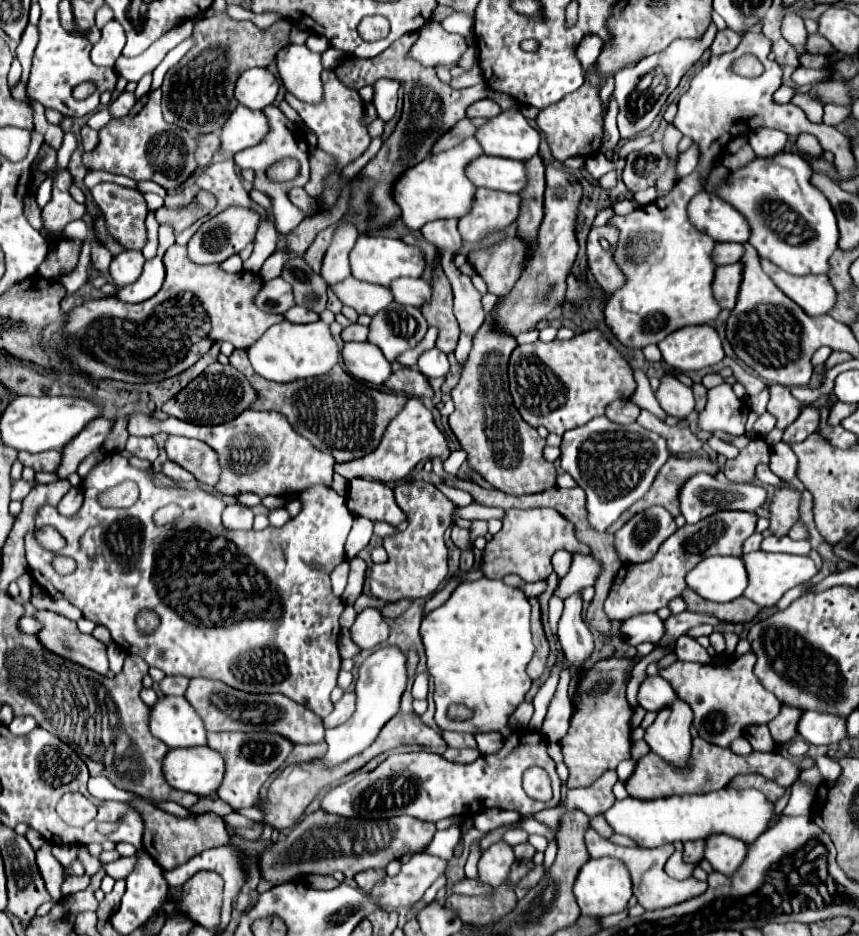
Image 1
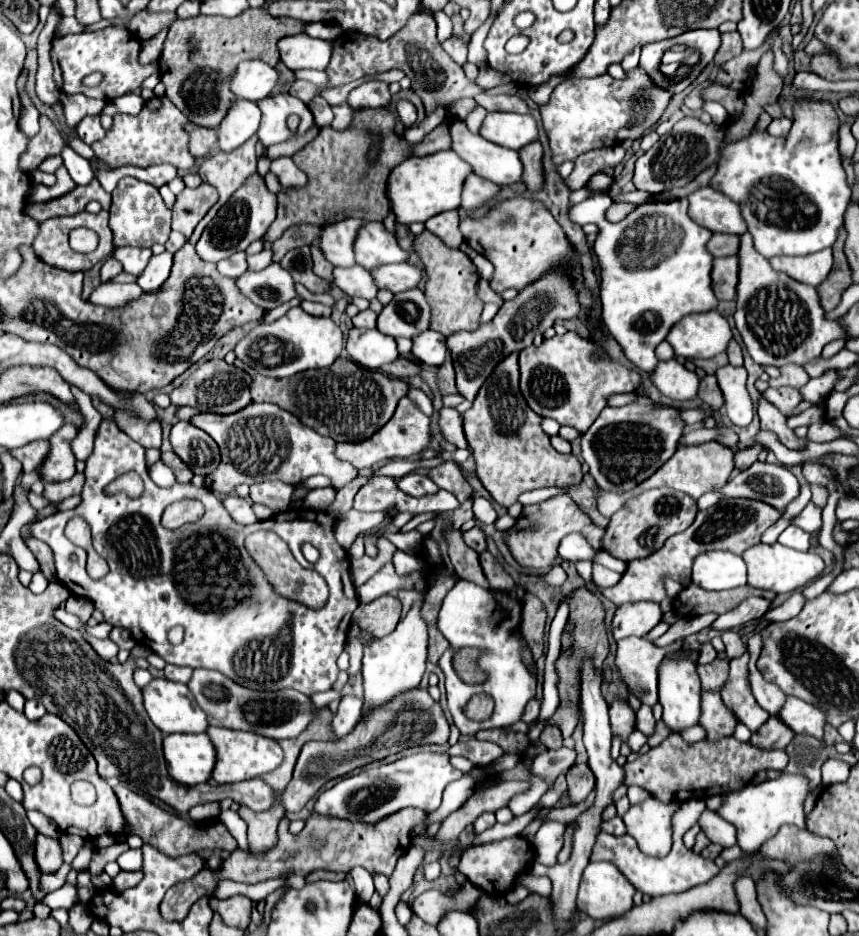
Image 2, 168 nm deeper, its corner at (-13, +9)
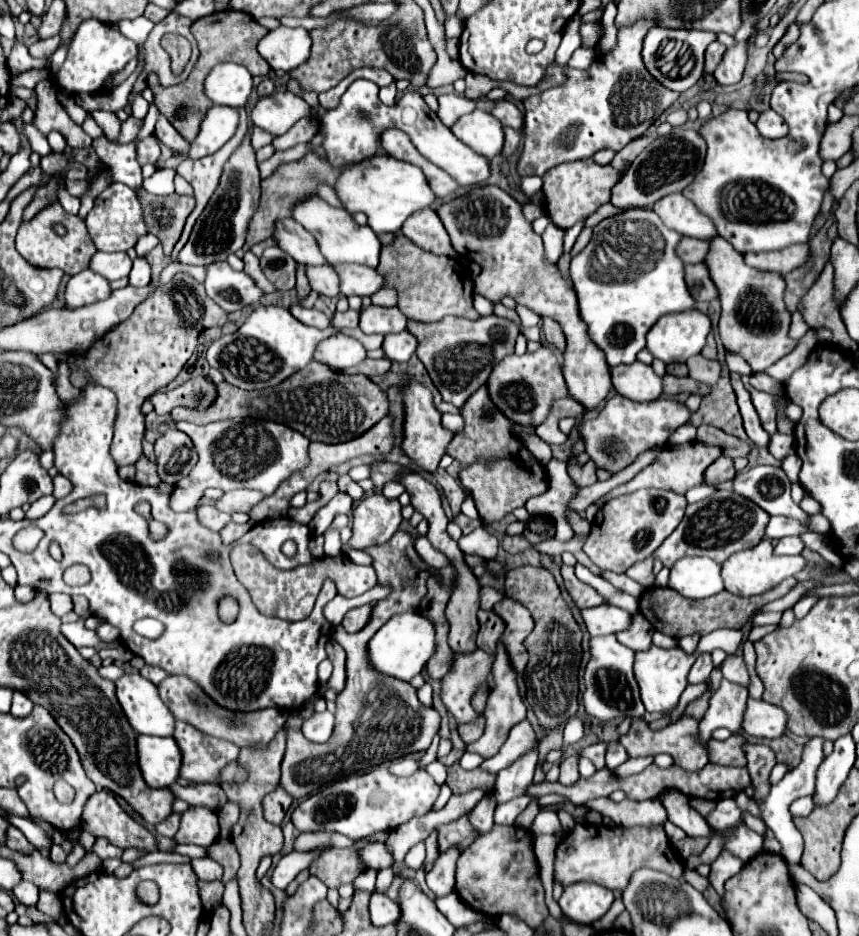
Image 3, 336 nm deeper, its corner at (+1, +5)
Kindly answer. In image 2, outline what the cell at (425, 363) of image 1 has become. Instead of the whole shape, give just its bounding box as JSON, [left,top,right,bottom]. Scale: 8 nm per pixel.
[412,330,448,366]

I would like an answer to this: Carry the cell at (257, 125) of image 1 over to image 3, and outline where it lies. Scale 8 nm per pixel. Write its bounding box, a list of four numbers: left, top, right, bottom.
[188,106,238,158]

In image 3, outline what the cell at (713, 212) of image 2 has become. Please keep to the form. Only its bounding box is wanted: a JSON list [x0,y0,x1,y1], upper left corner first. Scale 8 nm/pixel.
[652,194,716,240]

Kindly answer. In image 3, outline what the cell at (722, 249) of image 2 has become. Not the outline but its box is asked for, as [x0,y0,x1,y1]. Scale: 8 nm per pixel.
[676,236,710,264]

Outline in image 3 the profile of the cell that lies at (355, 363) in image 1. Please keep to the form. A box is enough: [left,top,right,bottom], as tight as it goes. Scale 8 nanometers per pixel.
[314,334,366,370]

